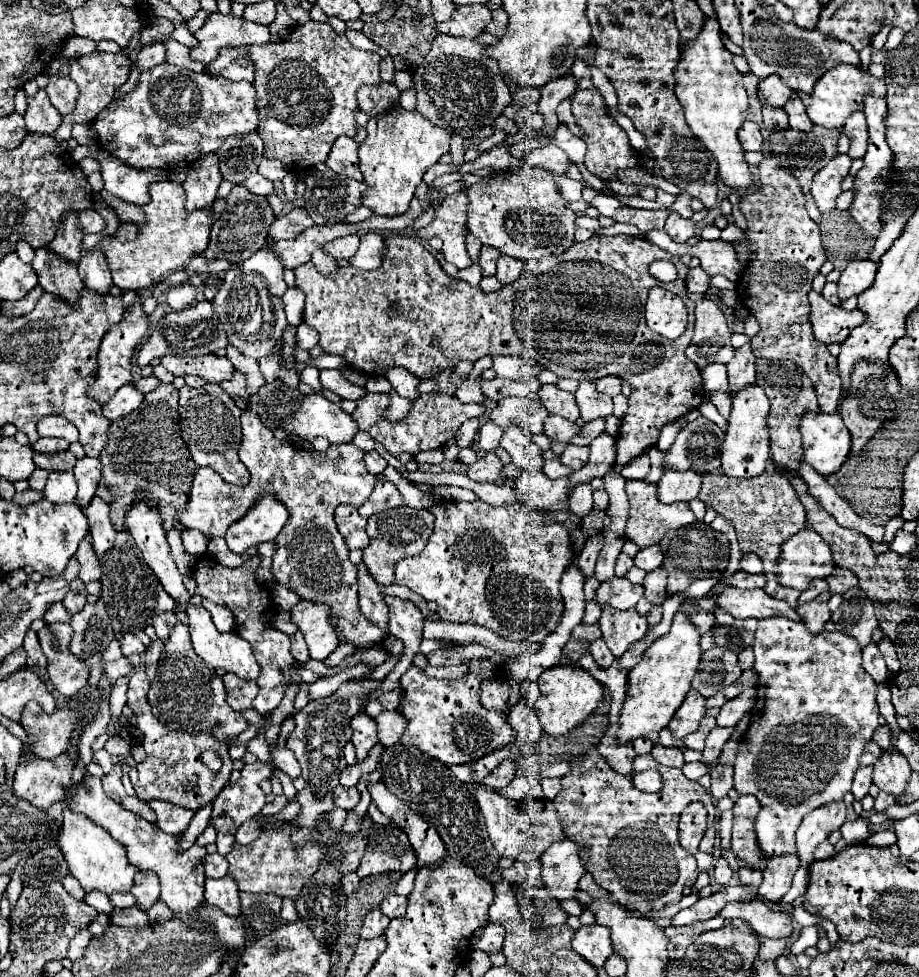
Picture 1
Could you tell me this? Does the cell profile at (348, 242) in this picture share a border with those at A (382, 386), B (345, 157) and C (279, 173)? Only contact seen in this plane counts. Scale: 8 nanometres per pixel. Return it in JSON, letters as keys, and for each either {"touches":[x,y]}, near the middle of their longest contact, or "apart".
{"A":"apart","B":"apart","C":"apart"}

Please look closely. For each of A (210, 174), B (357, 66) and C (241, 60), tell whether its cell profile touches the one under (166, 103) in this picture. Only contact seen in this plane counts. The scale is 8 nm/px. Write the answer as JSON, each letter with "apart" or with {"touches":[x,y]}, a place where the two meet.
{"A":{"touches":[199,158]},"B":{"touches":[256,105]},"C":{"touches":[227,78]}}

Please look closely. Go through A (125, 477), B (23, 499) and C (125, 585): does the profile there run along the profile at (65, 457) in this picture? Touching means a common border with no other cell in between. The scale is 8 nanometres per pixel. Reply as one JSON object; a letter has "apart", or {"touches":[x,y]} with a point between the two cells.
{"A":"apart","B":"apart","C":"apart"}

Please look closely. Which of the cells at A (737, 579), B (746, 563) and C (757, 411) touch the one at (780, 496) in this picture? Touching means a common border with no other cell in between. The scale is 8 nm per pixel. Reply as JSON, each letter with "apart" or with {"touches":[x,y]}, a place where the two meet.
{"A":{"touches":[766,579]},"B":{"touches":[759,558]},"C":{"touches":[741,479]}}

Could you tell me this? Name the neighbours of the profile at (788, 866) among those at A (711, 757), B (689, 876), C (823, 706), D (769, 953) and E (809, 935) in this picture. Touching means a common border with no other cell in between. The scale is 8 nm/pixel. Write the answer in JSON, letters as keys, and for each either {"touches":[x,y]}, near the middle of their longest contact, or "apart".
{"A":"apart","B":"apart","C":{"touches":[781,855]},"D":"apart","E":"apart"}

